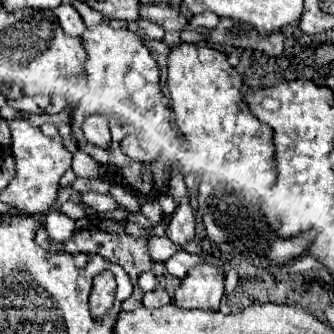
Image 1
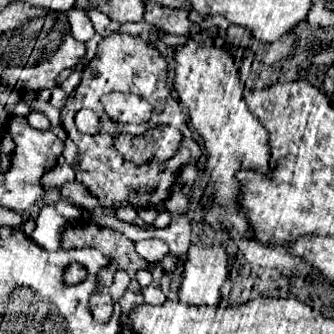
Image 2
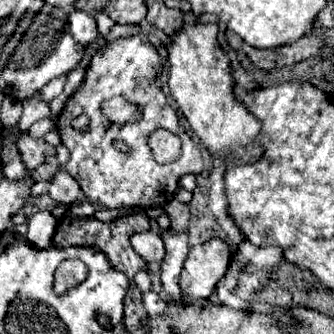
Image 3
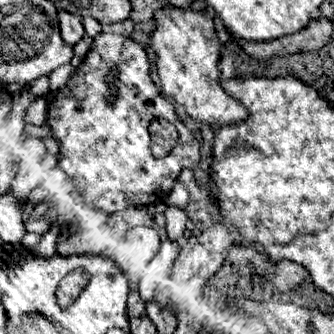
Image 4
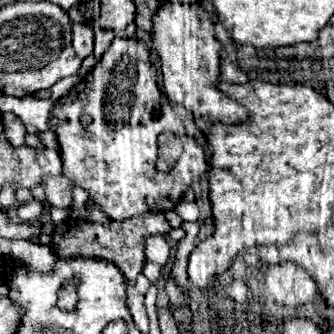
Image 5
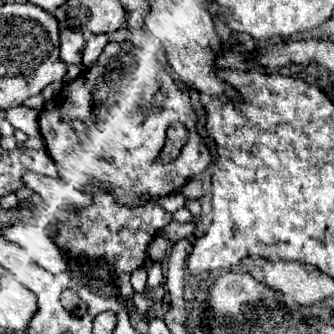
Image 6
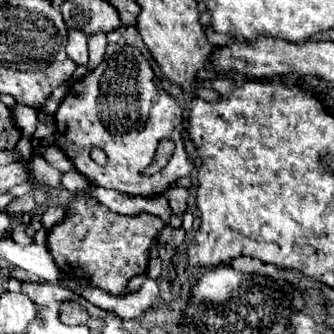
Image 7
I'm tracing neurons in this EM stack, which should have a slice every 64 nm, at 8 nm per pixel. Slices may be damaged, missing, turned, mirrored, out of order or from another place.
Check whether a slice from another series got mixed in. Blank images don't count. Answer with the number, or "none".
none

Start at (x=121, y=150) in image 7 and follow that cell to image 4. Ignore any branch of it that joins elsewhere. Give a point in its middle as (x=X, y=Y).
(x=102, y=116)

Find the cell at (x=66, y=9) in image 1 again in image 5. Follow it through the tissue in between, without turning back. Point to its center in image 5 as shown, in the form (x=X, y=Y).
(x=83, y=39)

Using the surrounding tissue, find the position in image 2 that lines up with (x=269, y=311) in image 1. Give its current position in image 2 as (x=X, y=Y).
(x=263, y=307)

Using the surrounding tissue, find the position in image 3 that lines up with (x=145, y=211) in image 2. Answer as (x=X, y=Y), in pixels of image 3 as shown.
(x=144, y=207)

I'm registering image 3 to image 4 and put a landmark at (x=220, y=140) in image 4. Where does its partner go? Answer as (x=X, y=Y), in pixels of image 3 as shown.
(x=227, y=152)

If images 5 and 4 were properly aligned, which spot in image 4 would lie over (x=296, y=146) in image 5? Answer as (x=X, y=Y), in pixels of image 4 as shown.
(x=284, y=142)

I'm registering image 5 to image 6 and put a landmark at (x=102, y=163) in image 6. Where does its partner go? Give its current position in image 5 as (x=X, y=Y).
(x=100, y=175)

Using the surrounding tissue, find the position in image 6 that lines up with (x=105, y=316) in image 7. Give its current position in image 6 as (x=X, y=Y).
(x=109, y=313)

